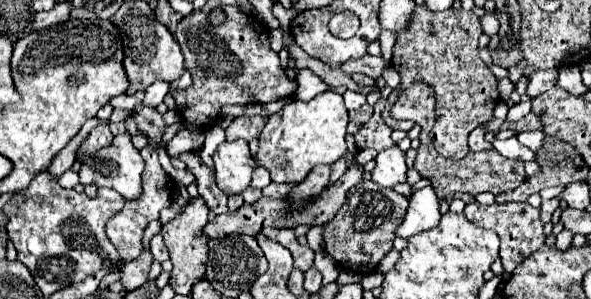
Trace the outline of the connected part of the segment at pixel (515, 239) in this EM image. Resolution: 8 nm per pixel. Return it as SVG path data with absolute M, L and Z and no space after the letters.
M478 202L466 204L464 214L470 222L494 230L498 236L502 236L502 248L500 248L500 260L502 268L506 274L512 274L512 270L526 260L532 252L540 250L544 246L544 230L540 222L540 210L532 208L528 202L508 202L508 204L492 204L492 206L482 206Z

